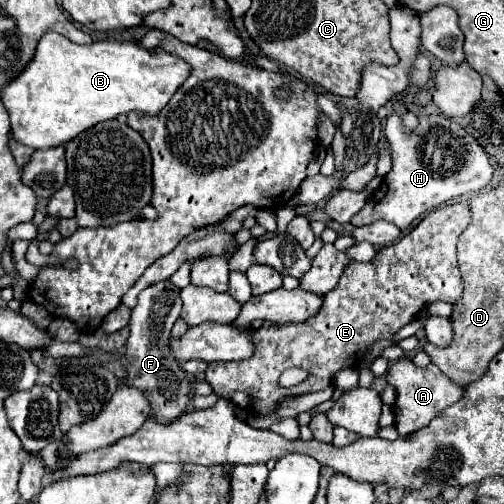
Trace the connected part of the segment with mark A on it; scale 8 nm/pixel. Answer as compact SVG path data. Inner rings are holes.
M401 358L393 362L387 372L387 382L395 388L397 398L393 404L393 414L395 414L395 428L401 436L409 436L425 428L435 416L439 416L447 406L455 404L463 396L461 386L449 382L447 376L435 364L419 368L413 364L411 358Z

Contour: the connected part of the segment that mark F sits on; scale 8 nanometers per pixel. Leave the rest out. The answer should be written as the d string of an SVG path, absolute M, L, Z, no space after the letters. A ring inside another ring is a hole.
M161 280L149 288L145 288L139 298L137 306L131 312L131 336L125 344L125 366L129 380L127 384L133 384L135 388L145 388L149 396L153 396L153 416L155 420L173 420L173 416L181 416L181 412L189 410L189 382L187 372L181 370L181 366L173 360L167 340L171 334L171 328L175 320L181 314L181 298L179 288L171 280Z

